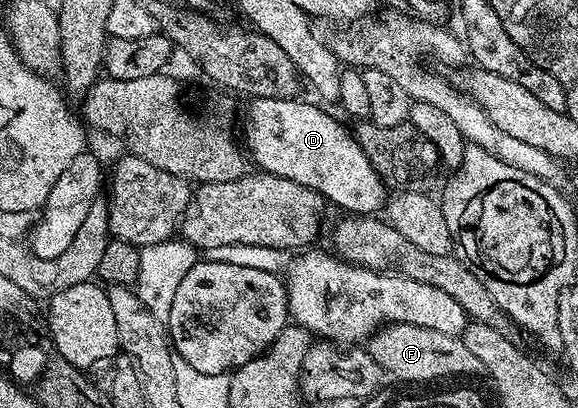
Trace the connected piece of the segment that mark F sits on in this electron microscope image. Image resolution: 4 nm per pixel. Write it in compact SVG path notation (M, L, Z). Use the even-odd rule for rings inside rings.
M391 323L370 336L368 350L387 376L395 375L406 383L426 383L429 379L446 379L449 375L483 374L480 361L459 336L436 333L436 329L424 329L420 325Z

